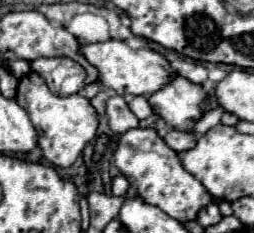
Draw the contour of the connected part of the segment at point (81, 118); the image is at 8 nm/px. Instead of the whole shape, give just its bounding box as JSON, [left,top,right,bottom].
[17,73,97,167]

